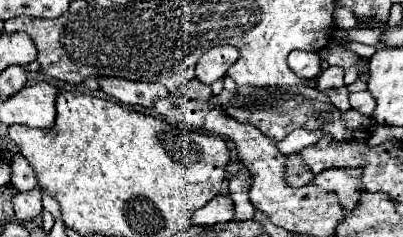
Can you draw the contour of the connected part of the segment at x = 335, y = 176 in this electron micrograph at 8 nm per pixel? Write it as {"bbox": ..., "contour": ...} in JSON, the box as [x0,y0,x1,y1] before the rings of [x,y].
{"bbox":[311,168,363,214],"contour":[[[331,168],[321,174],[317,174],[311,182],[313,186],[333,190],[339,196],[341,206],[345,208],[345,214],[349,214],[359,200],[359,194],[363,192],[361,188],[361,172],[357,168],[345,170],[345,168]]]}

